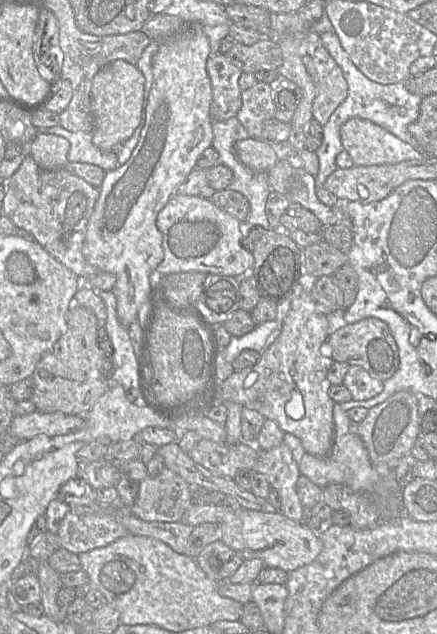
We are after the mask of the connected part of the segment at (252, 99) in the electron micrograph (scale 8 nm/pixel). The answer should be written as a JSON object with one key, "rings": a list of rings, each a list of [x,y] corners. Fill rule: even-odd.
{"rings":[[[257,82],[251,88],[241,92],[242,106],[237,113],[241,125],[255,140],[264,140],[264,123],[275,118],[277,108],[273,102],[270,85]]]}

